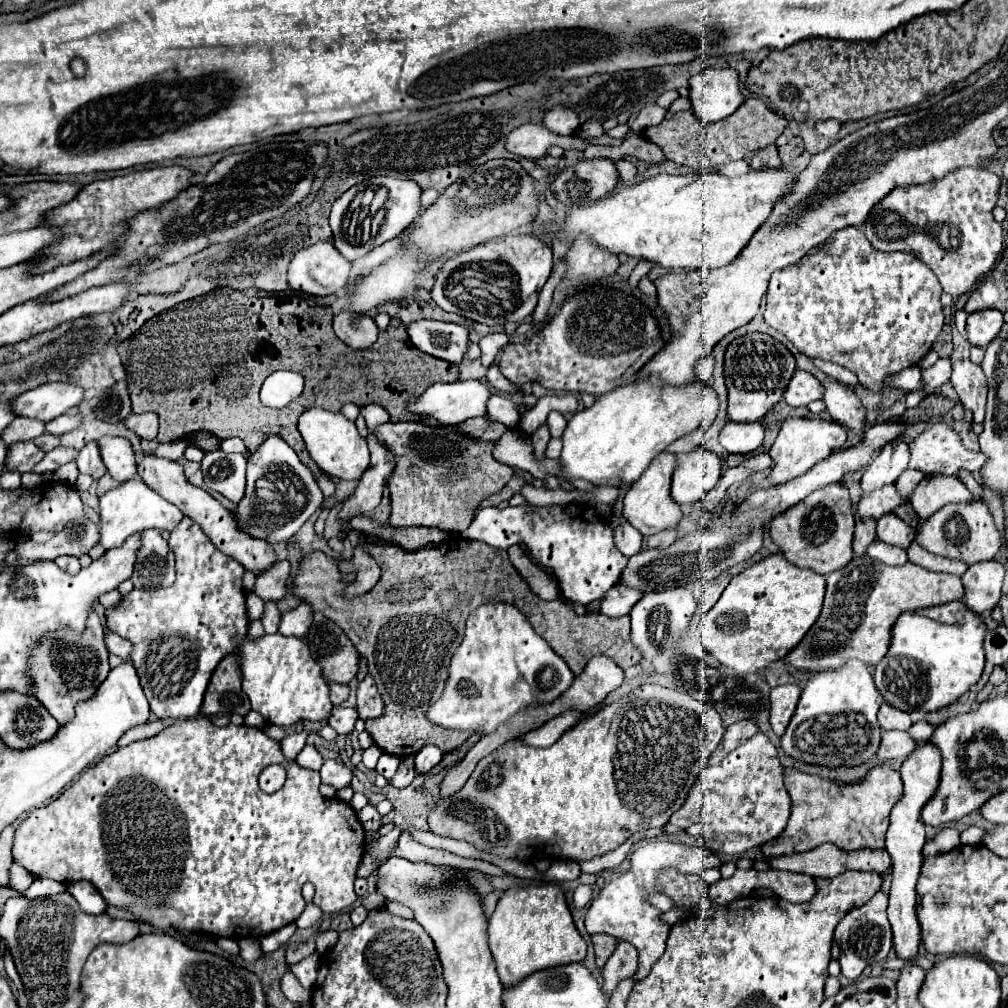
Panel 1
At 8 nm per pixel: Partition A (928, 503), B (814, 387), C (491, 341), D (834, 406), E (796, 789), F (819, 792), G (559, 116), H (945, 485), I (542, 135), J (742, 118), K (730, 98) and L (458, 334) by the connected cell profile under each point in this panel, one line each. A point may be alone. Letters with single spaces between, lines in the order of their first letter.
A H
B
C
D
E F
G
I
J
K
L

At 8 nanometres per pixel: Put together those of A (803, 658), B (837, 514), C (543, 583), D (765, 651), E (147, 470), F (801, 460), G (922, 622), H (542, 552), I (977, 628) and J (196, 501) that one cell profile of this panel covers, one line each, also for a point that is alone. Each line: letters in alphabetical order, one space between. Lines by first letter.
A
B
C
D
E J
F
G I
H

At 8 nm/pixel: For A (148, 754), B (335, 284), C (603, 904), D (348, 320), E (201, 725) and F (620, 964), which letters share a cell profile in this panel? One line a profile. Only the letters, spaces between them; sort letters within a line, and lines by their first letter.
A E
B
C
D
F

